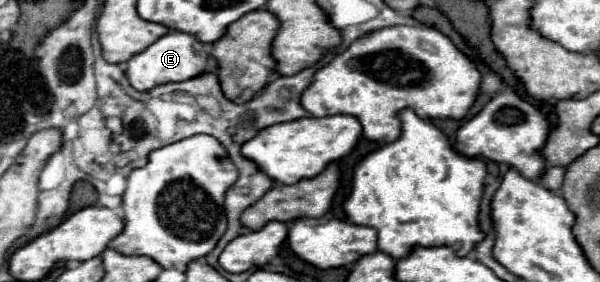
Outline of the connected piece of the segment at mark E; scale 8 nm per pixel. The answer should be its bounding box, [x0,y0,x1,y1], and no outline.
[125,31,209,91]

